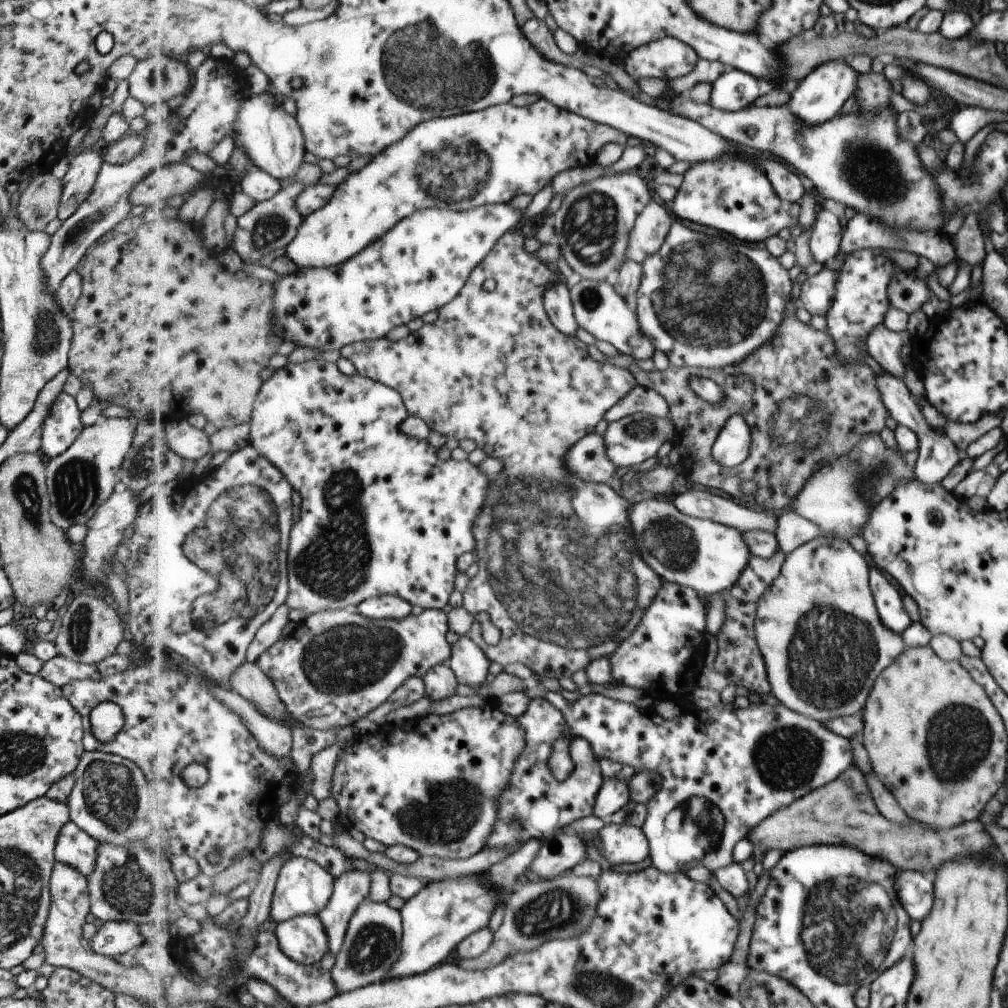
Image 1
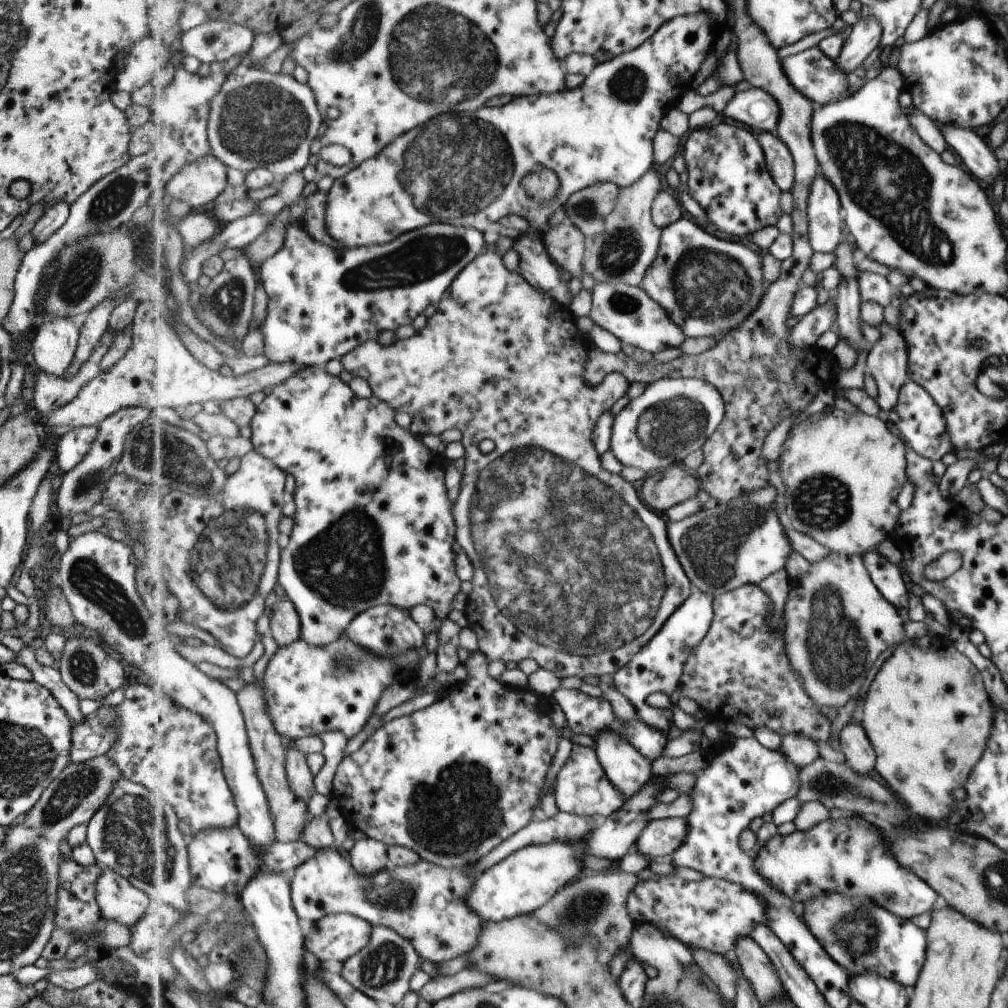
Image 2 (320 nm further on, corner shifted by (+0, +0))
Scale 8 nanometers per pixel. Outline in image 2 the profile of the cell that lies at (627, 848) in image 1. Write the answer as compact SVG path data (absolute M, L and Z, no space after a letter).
M685 817L653 819L638 840L639 851L651 860L670 859L687 840L689 829Z

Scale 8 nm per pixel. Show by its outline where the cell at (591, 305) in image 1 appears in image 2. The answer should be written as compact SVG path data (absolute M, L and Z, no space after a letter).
M597 281L590 293L592 298L590 318L595 324L609 329L609 332L622 340L623 344L628 344L629 349L639 348L657 354L665 348L681 348L688 338L680 325L670 319L670 314L664 306L653 300L641 286L632 287L624 282L615 284Z

